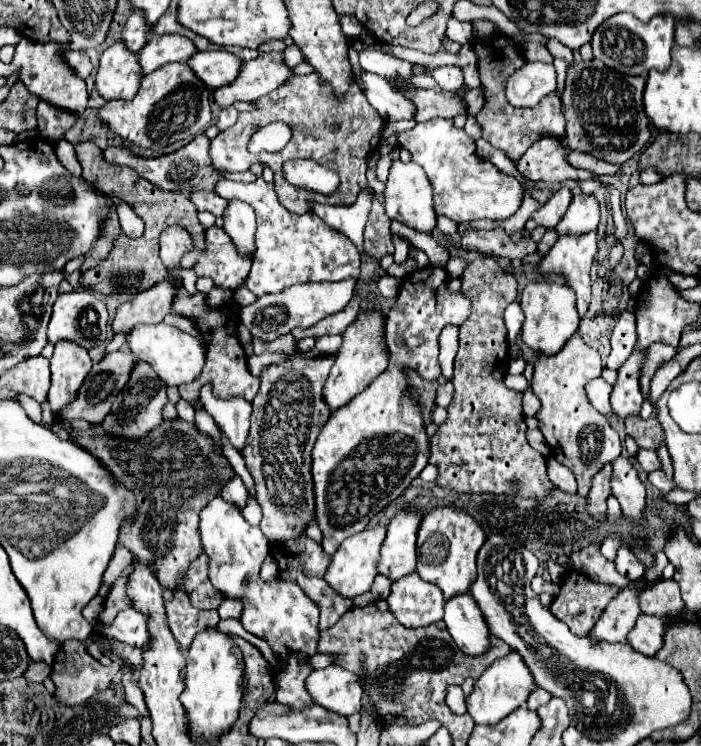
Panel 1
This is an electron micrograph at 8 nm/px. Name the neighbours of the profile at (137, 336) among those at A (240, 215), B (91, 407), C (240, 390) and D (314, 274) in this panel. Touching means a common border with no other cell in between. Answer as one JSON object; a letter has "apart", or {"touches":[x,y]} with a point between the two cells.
{"A":"apart","B":{"touches":[132,354]},"C":{"touches":[199,374]},"D":"apart"}

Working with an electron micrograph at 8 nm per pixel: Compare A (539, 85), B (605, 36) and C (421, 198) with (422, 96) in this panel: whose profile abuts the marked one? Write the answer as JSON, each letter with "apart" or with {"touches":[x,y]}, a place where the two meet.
{"A":"apart","B":"apart","C":"apart"}

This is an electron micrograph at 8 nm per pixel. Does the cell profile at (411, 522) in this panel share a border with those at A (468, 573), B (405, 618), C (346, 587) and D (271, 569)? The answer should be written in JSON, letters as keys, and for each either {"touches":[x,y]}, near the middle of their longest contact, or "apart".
{"A":{"touches":[415,543]},"B":{"touches":[403,576]},"C":{"touches":[380,549]},"D":"apart"}

